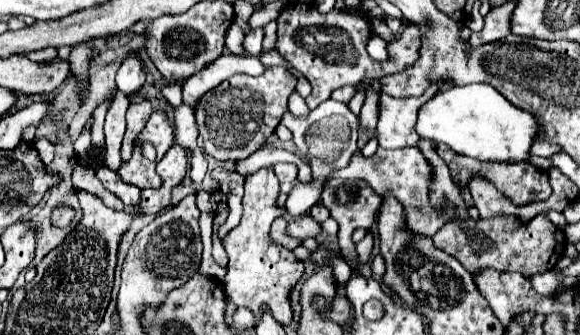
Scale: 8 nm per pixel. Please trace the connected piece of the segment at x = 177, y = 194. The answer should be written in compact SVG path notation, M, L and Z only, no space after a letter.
M180 184L172 190L172 198L170 201L171 206L177 205L183 198L190 194L197 194L197 191L190 186Z

